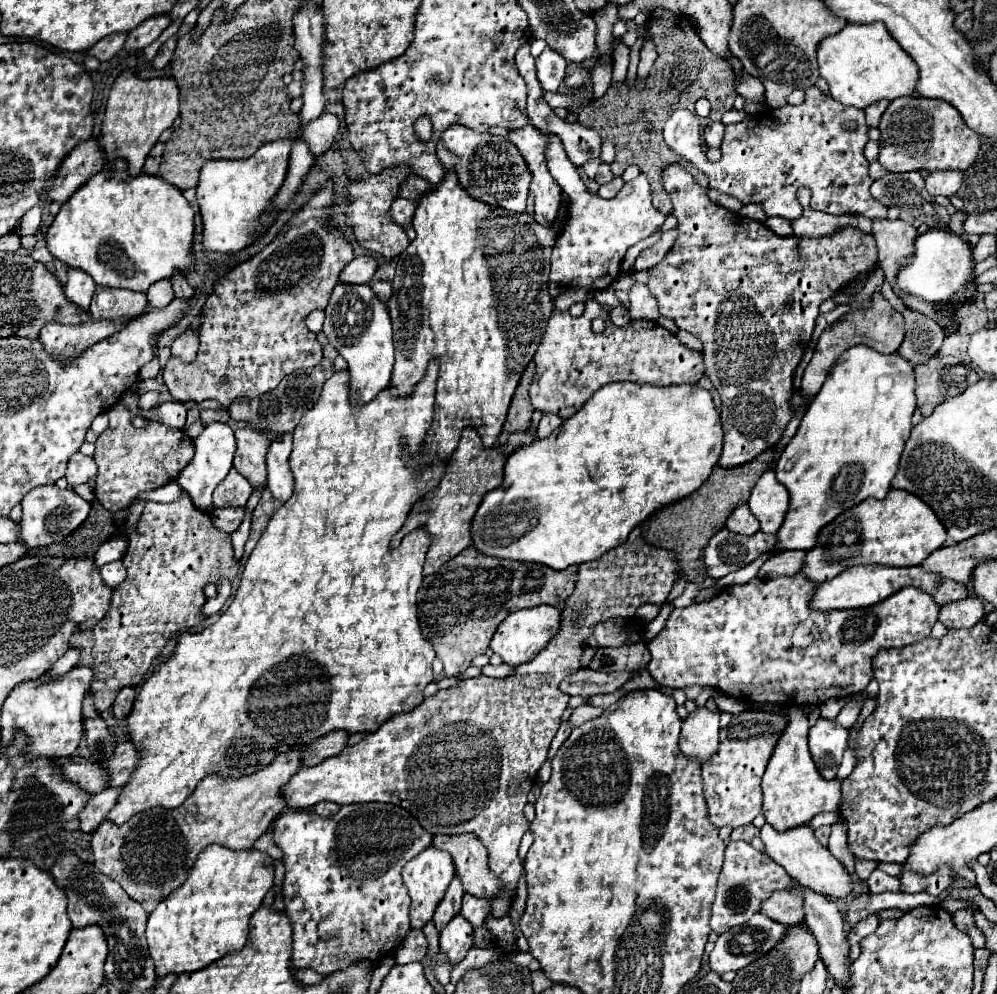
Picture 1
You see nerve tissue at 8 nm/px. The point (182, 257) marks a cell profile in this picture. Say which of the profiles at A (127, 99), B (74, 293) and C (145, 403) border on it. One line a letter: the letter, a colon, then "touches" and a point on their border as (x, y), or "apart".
A: touches (127, 165)
B: touches (84, 272)
C: apart

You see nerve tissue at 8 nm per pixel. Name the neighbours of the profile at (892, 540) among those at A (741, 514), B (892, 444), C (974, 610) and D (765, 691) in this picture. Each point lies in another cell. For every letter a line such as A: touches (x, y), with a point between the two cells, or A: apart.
A: apart
B: touches (846, 510)
C: apart
D: touches (807, 578)

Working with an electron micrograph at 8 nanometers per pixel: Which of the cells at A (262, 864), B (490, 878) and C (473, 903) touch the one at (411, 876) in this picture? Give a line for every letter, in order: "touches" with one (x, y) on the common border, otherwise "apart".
A: apart
B: touches (449, 855)
C: apart

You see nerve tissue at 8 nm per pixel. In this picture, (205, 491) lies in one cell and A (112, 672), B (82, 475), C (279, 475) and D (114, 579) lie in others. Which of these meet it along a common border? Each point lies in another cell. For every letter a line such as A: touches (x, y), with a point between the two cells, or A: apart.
A: touches (197, 506)
B: apart
C: apart
D: apart

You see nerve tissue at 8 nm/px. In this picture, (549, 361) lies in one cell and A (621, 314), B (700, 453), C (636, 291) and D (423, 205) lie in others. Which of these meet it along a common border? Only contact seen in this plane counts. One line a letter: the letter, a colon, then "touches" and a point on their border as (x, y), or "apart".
A: touches (613, 322)
B: touches (629, 383)
C: touches (643, 318)
D: touches (541, 334)

